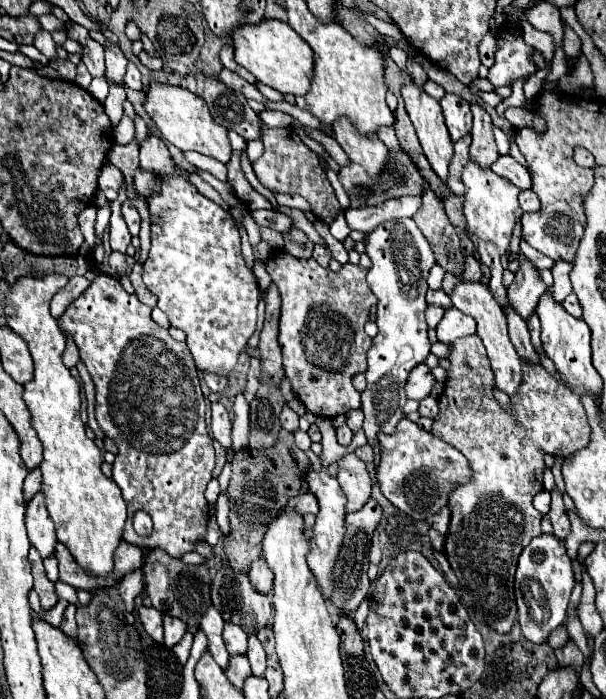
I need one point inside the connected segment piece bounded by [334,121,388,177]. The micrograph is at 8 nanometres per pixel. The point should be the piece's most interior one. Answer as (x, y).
(370, 152)

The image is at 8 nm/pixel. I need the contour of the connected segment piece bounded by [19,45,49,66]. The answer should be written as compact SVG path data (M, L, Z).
M20 45L19 50L33 61L41 62L44 66L47 66L49 63L48 58L39 52L33 45Z

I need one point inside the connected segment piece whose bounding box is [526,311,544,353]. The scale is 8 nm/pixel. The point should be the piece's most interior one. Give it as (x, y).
(533, 324)

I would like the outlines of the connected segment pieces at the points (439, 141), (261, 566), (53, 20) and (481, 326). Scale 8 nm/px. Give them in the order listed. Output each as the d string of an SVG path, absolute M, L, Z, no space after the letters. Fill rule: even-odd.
M412 83L404 85L402 99L432 169L444 181L448 177L448 163L454 153L454 143L444 125L440 103Z
M262 557L256 559L256 561L252 561L252 567L250 567L248 575L250 575L250 581L256 587L256 591L260 591L264 595L268 595L272 591L274 573L272 573L272 569L268 567L268 563Z
M42 15L39 17L39 23L43 30L49 31L56 31L58 29L62 29L67 34L66 25L62 23L58 18L47 15Z
M462 281L458 283L452 293L450 293L452 305L456 305L458 309L462 309L464 313L472 315L476 319L476 335L482 339L486 351L488 351L488 359L492 365L492 371L496 375L496 385L508 393L514 395L518 391L520 385L520 377L522 377L522 365L520 365L520 357L508 337L508 329L506 329L506 317L502 307L498 305L498 301L492 297L490 289L486 283L470 283L470 281Z

